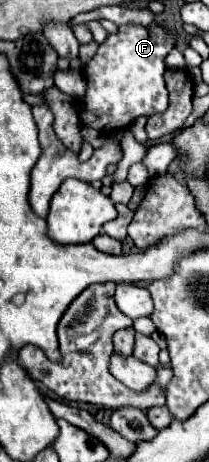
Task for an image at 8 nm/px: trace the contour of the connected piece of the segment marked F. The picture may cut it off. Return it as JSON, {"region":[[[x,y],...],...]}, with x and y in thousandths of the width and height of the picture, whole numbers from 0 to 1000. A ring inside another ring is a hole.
{"region":[[[589,54],[569,58],[569,71],[522,76],[397,149],[416,197],[407,210],[378,214],[388,275],[426,275],[474,288],[541,288],[617,275],[627,262],[675,249],[722,253],[742,245],[780,245],[809,227],[780,171],[799,149],[789,123],[828,102],[837,80],[751,54]]]}

